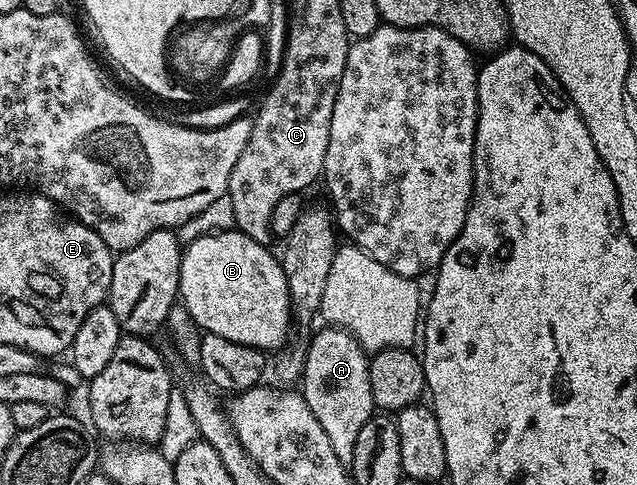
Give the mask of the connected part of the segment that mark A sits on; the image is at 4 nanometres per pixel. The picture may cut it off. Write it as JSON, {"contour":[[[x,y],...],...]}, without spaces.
{"contour":[[[322,327],[314,338],[309,338],[300,392],[308,407],[312,407],[312,415],[316,415],[320,427],[324,427],[324,435],[328,435],[328,443],[332,443],[336,459],[350,466],[356,439],[364,423],[376,413],[368,353],[353,334],[343,328]]]}

